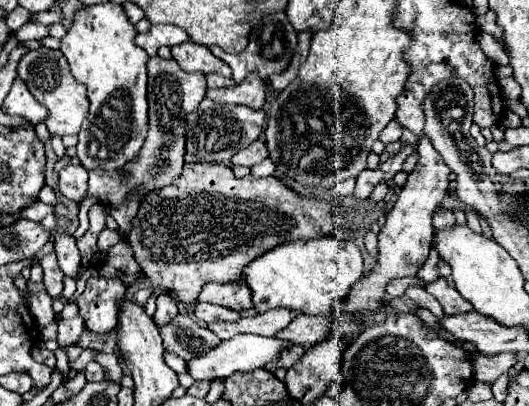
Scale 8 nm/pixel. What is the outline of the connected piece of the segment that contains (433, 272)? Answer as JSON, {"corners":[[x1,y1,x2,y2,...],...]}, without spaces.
{"corners":[[431,251,431,255,429,255,429,259,423,263,423,267,417,271,417,279,421,279,423,283,431,283,431,279,435,279,435,277,439,277,439,273,437,273,437,263,441,261,441,257,437,255,437,251]]}

